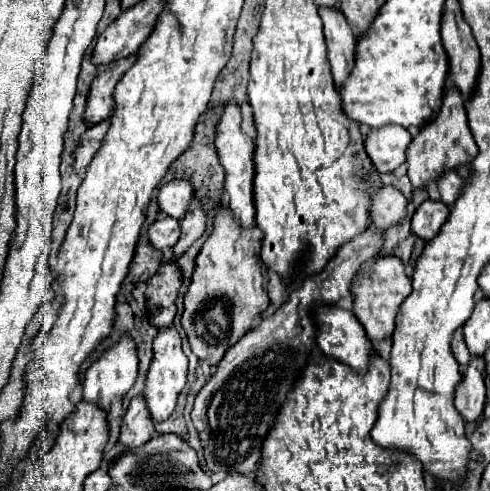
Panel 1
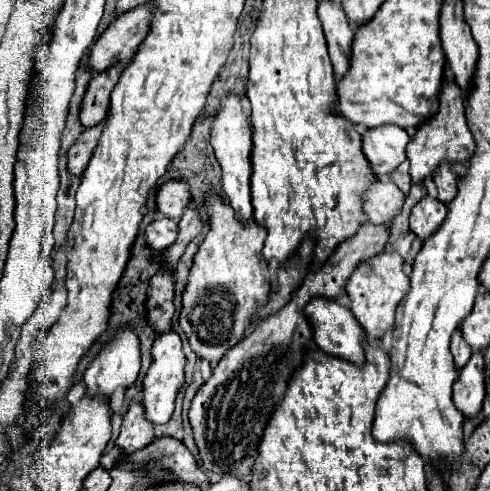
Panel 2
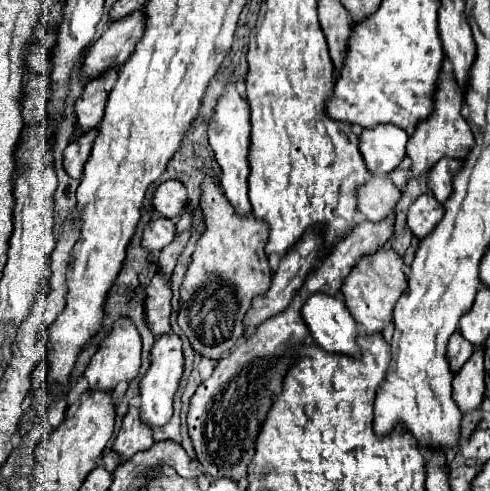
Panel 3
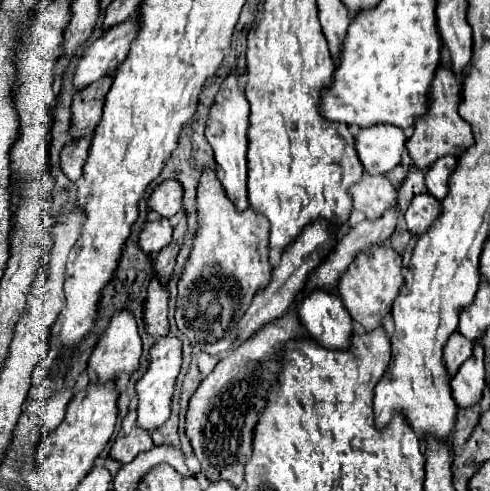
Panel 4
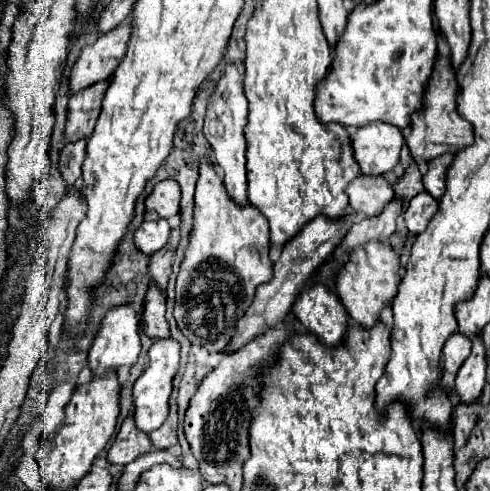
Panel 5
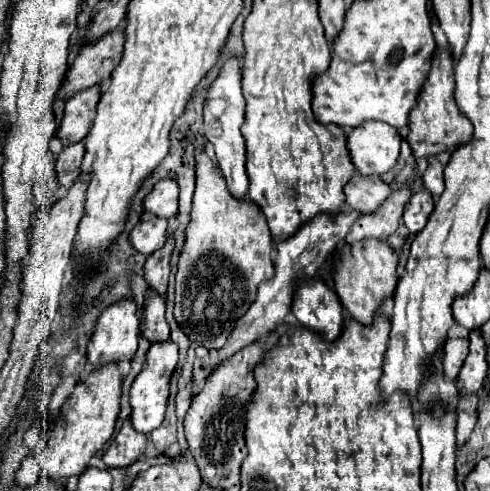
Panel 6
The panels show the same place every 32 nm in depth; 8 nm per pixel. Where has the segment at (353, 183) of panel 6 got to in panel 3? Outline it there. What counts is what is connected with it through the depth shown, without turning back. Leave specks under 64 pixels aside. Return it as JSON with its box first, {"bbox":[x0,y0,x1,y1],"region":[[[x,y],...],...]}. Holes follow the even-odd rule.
{"bbox":[356,176,400,222],"region":[[[370,176],[364,188],[356,190],[358,210],[370,220],[378,222],[396,210],[400,200],[400,190],[386,176]]]}

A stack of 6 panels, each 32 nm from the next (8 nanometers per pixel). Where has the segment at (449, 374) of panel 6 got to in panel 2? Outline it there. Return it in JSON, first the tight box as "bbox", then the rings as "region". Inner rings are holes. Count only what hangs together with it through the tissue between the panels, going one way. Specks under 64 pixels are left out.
{"bbox":[450,330,472,370],"region":[[[456,330],[452,334],[452,340],[450,340],[450,350],[452,350],[452,358],[454,358],[454,364],[458,370],[464,368],[464,364],[470,360],[472,356],[472,348],[468,348],[468,342],[462,338],[462,332]]]}

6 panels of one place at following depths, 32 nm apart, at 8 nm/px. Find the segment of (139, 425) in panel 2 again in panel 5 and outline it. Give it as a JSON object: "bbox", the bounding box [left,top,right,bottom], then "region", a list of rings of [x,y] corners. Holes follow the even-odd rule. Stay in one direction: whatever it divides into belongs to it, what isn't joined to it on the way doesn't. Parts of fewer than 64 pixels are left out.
{"bbox":[106,414,150,466],"region":[[[132,414],[122,422],[122,428],[114,440],[114,444],[110,446],[108,454],[106,454],[106,462],[108,464],[120,464],[126,466],[132,460],[136,460],[138,456],[146,454],[150,448],[150,438],[148,434],[136,430]]]}

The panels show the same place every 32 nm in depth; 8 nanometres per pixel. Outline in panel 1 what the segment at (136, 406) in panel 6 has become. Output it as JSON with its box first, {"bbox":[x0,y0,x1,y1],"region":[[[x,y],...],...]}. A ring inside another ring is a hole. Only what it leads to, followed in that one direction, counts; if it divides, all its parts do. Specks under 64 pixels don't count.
{"bbox":[144,328,188,422],"region":[[[176,328],[160,330],[153,340],[153,358],[146,376],[144,400],[154,422],[164,422],[176,408],[176,398],[186,386],[186,372],[188,372],[188,358],[182,350],[182,340]]]}

